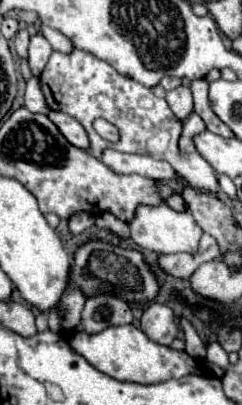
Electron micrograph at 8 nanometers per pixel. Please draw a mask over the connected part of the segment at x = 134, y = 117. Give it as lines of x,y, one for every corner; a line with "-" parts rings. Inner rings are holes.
73,49
73,53
53,53
47,67
41,73
41,89
47,99
47,105
59,109
71,117
75,117
89,133
91,139
91,155
99,157
103,149
115,149
123,153
141,153
151,155
157,159
167,161
181,179
185,179
191,187
215,193
219,189
215,169
195,151
195,153
181,153
177,147
181,135
181,121
173,115
165,99
153,95
151,89
143,87
141,83
133,81
117,73
109,63
97,59
91,53
-
95,119
107,119
119,129
119,141
111,143
97,135
93,129

